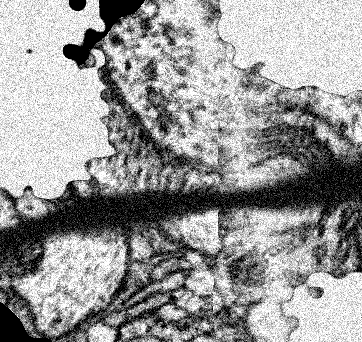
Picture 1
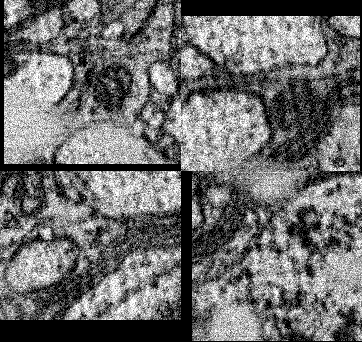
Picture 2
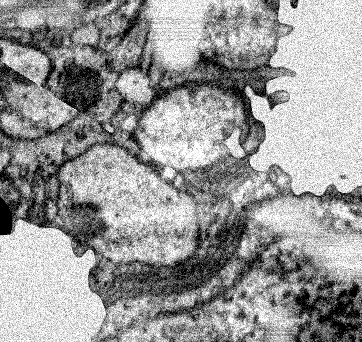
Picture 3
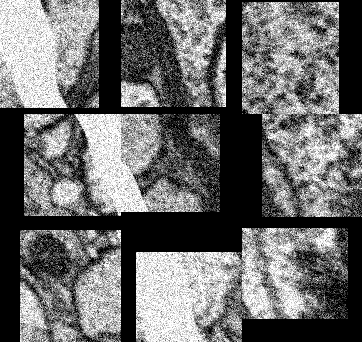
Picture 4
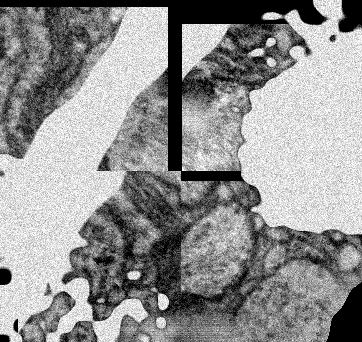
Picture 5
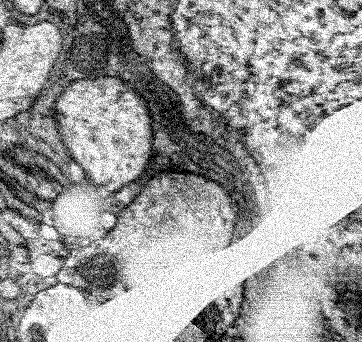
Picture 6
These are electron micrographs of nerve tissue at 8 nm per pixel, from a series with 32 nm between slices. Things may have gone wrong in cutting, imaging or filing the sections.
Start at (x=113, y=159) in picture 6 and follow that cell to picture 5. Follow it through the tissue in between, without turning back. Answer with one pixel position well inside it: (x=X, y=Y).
(x=216, y=252)

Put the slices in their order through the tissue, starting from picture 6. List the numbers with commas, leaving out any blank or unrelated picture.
6, 1, 5, 3, 4, 2

